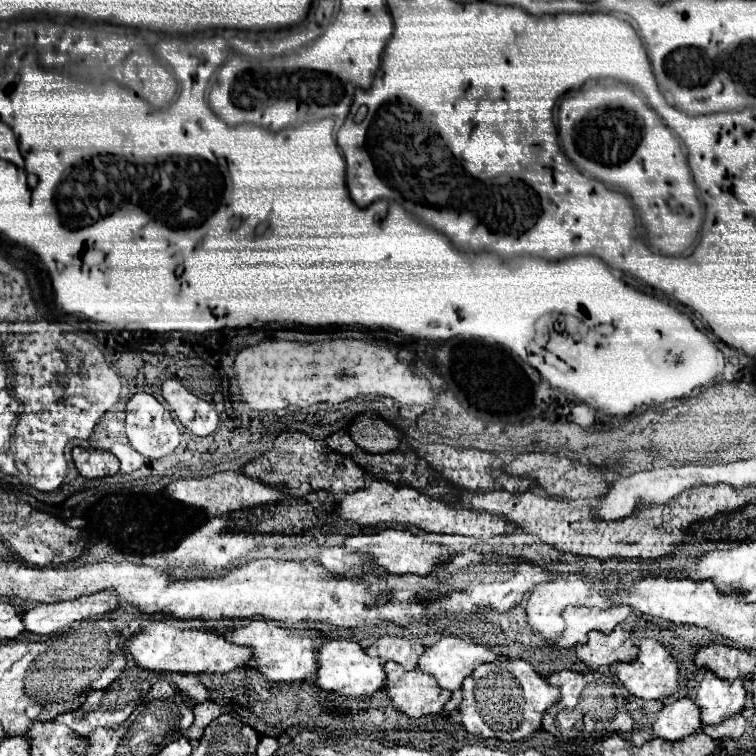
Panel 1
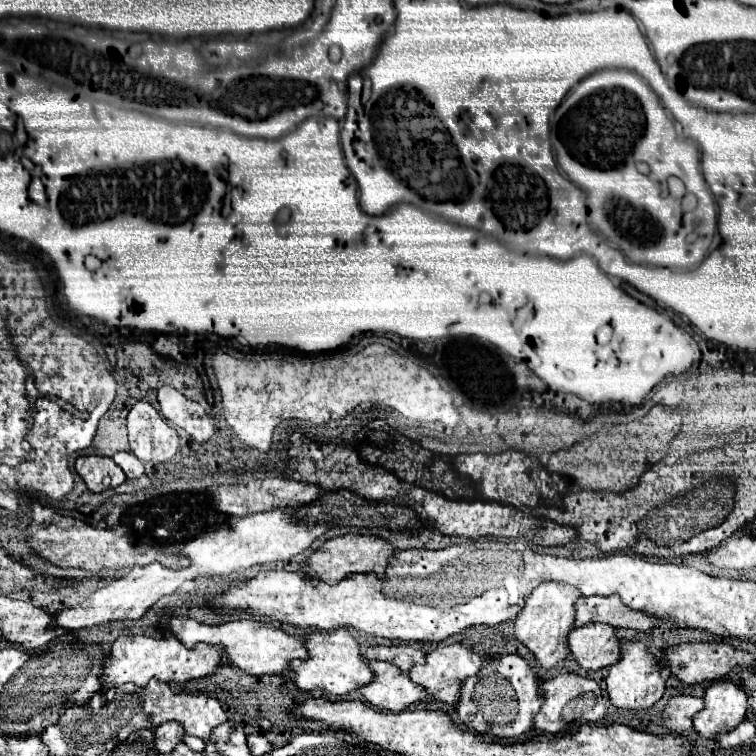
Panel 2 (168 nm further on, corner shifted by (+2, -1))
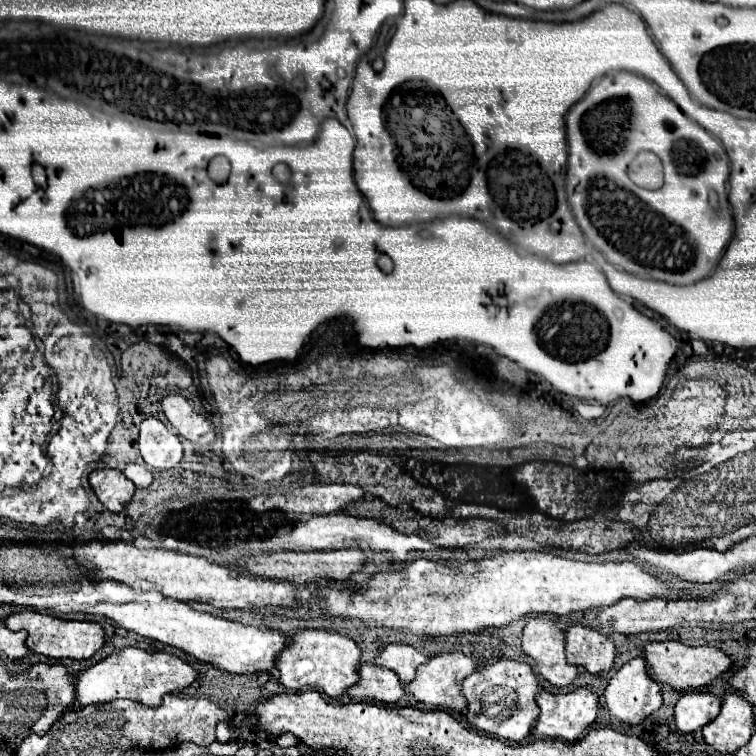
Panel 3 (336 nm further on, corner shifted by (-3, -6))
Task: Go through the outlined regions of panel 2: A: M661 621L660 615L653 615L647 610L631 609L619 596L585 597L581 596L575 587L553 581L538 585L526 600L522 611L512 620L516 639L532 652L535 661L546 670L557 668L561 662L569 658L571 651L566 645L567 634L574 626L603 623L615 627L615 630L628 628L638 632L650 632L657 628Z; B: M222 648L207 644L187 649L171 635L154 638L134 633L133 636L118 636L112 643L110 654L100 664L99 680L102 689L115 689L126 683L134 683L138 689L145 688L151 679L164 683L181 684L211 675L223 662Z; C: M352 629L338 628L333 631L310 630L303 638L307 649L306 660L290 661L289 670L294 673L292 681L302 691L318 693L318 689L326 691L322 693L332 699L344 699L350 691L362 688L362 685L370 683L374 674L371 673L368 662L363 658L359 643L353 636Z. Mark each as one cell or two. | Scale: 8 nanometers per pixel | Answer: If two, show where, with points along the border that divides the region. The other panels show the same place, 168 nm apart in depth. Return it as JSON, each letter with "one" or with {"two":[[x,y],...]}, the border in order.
{"A":{"two":[[580,595],[574,603],[575,625]]},"B":"one","C":"one"}

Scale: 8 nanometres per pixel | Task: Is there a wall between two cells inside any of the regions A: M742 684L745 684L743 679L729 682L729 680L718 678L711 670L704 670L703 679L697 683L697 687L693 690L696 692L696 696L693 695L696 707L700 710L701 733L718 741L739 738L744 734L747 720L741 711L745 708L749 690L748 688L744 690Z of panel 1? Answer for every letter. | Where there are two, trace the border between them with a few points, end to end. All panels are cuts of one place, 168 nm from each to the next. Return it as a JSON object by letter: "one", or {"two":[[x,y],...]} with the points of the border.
{"A":{"two":[[740,713],[738,712],[717,723],[702,725]]}}

